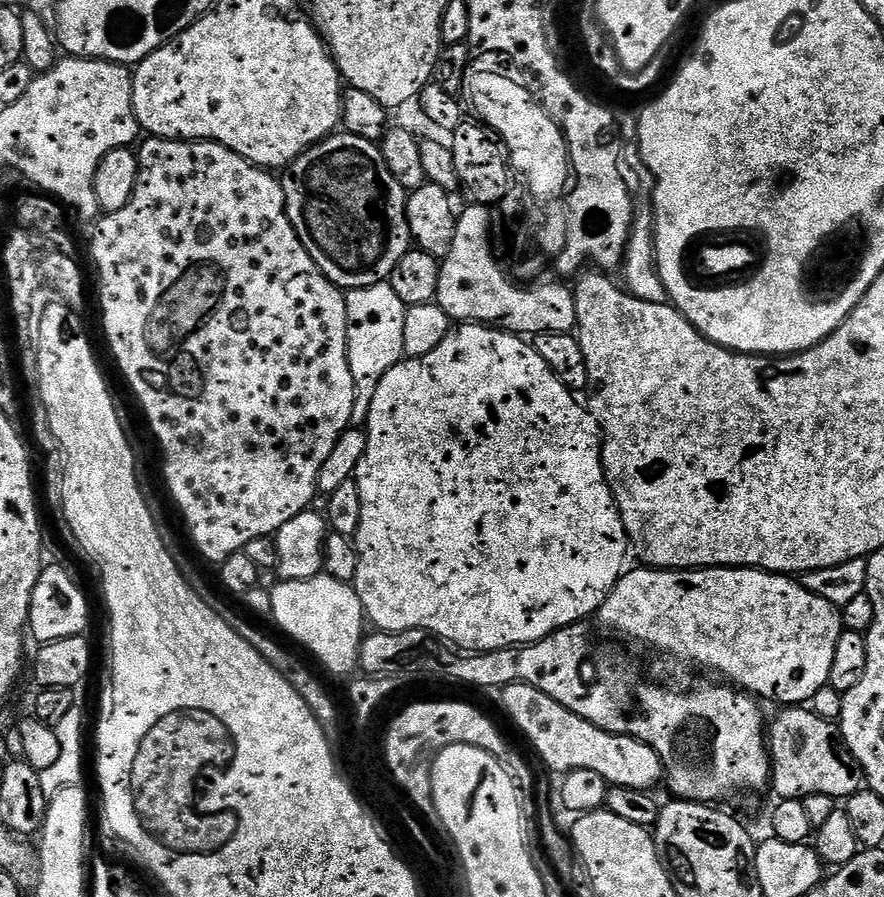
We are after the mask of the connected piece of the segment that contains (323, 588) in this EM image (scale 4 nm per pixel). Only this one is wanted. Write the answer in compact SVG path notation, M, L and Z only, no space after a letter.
M319 574L314 577L306 578L302 581L286 581L280 580L279 584L275 589L271 591L272 594L272 611L270 613L271 619L276 619L276 624L281 628L282 631L285 632L288 636L293 636L294 639L297 640L298 643L301 644L304 648L309 648L310 651L313 652L314 655L317 656L318 659L321 660L322 663L325 664L326 667L329 668L330 671L333 672L336 676L344 676L347 672L356 672L359 662L360 662L360 644L364 641L366 635L366 629L364 629L364 624L366 625L366 617L364 614L364 607L362 606L362 602L358 598L358 594L356 593L355 587L352 584L347 584L346 582L338 582L334 577L327 574Z

